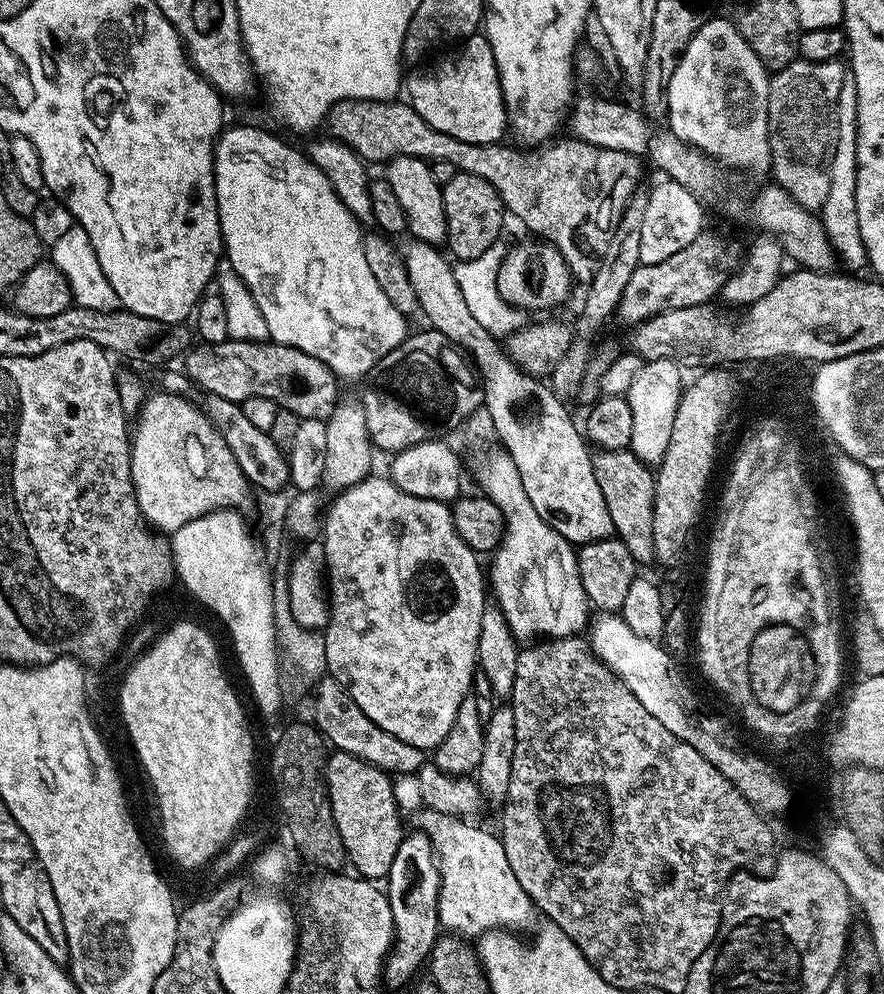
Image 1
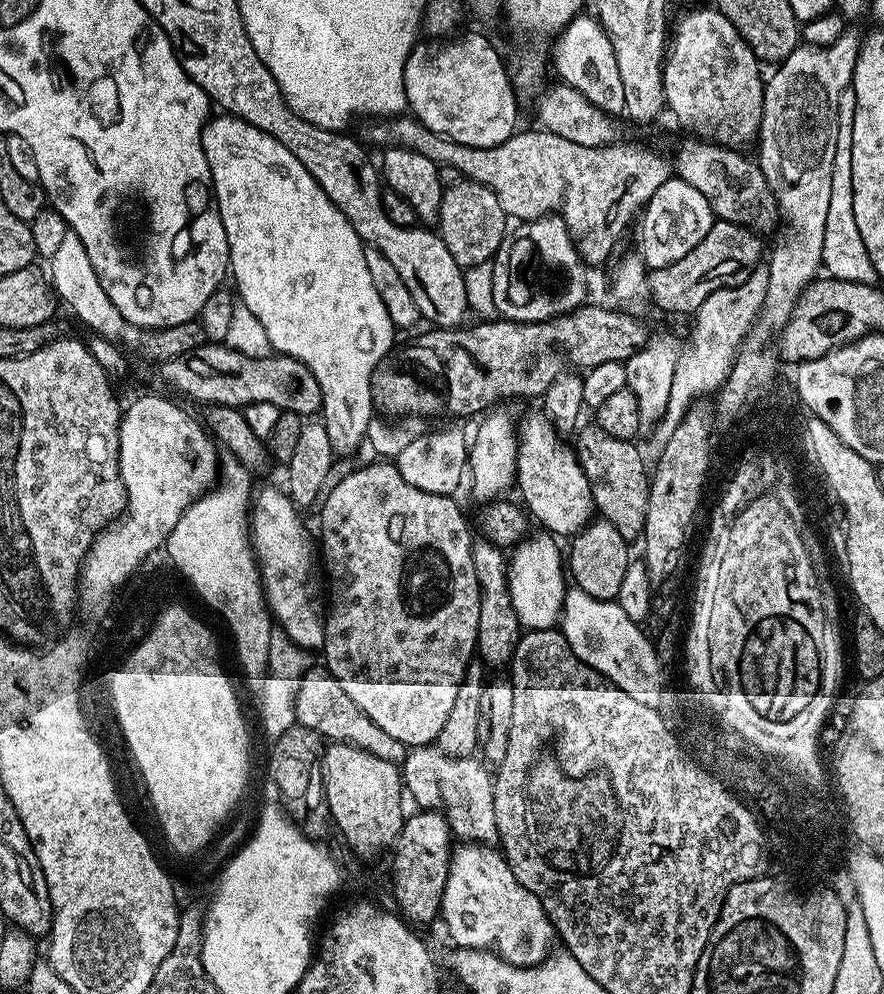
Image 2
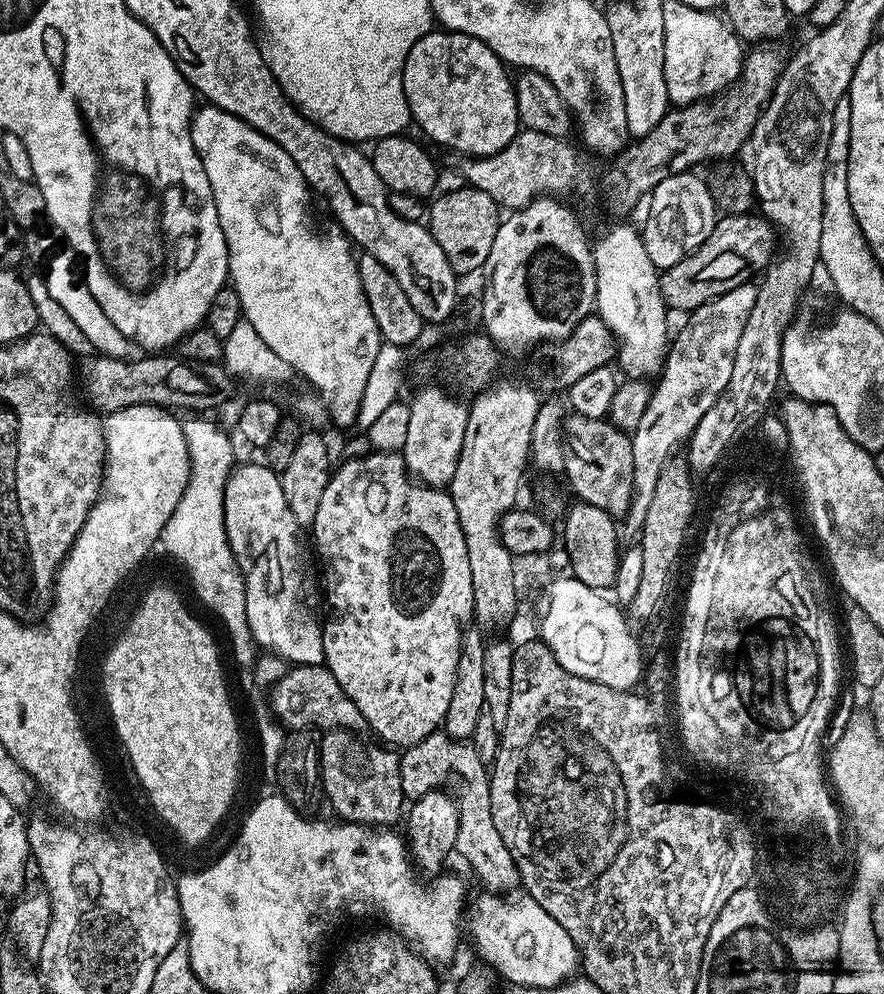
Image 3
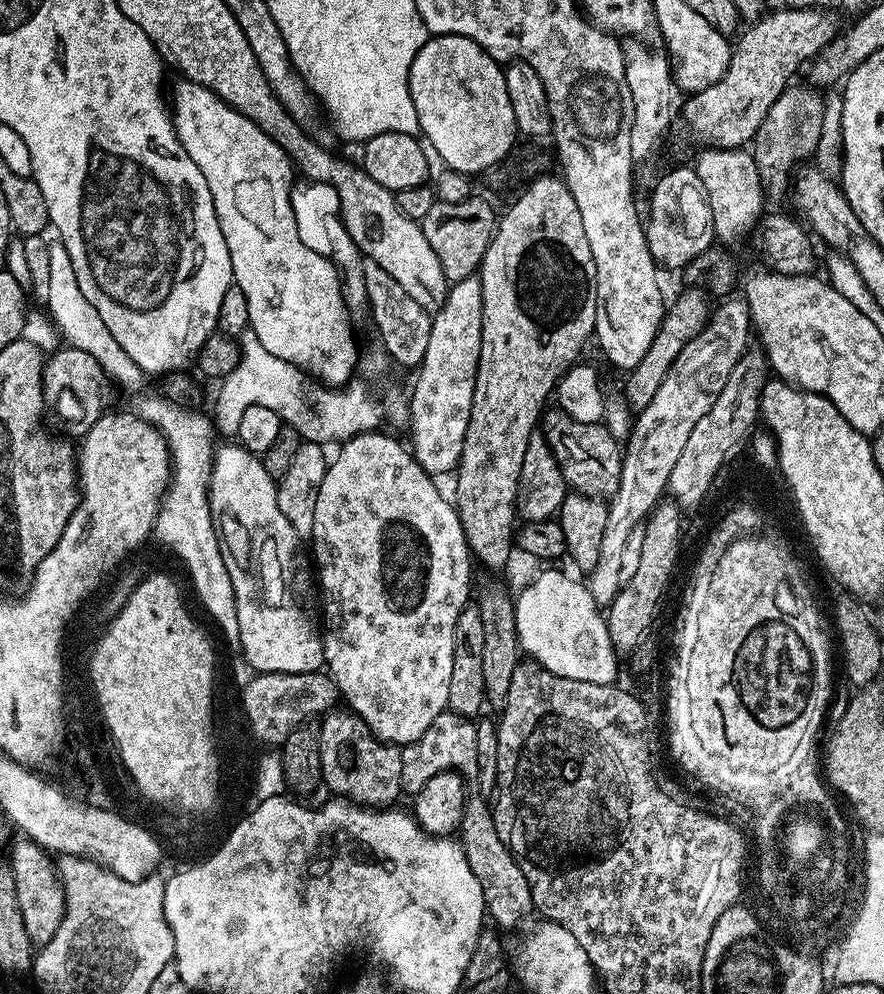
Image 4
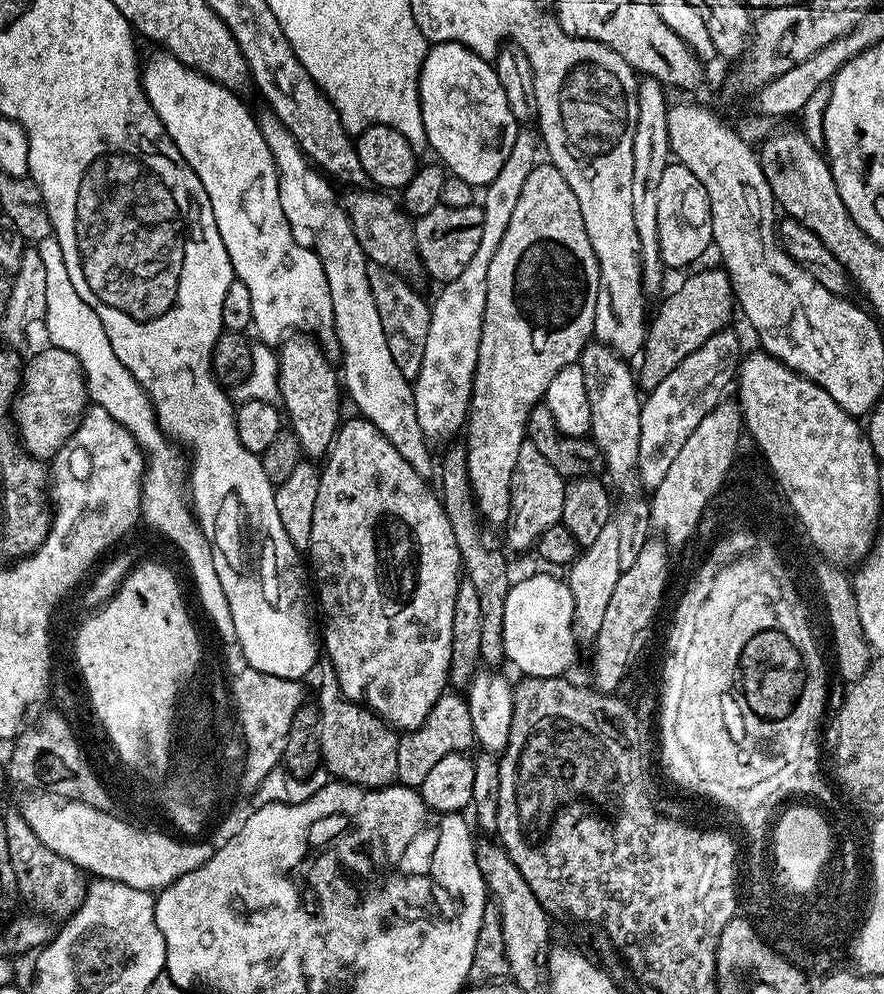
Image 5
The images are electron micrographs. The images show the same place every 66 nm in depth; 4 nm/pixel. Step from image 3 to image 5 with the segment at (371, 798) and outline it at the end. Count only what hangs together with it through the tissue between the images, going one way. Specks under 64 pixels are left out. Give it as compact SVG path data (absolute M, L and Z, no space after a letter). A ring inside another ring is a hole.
M321 663L319 672L320 758L323 767L337 781L356 784L360 788L386 788L395 785L400 745L397 729L377 716L371 708L346 699L338 686L331 664Z

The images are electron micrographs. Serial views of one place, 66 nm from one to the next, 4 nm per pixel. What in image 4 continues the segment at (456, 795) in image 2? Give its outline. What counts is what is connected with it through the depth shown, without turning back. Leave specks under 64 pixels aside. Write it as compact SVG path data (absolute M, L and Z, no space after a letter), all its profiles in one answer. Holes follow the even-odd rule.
M445 711L430 722L430 730L414 742L400 748L402 758L402 789L405 793L415 794L434 774L459 772L465 778L478 774L476 724L469 717ZM469 799L464 806L464 817L458 829L458 839L464 845L464 853L470 862L470 870L478 878L484 895L484 906L489 917L492 916L504 928L516 928L524 920L528 911L533 911L530 886L512 857L507 844L498 838L498 830L494 826L492 808L484 800Z

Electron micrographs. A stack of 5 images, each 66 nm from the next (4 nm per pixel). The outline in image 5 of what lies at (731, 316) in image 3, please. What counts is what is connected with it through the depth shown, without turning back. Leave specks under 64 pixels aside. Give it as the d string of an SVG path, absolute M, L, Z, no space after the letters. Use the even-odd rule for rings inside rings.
M732 330L714 334L710 338L706 338L706 342L702 346L698 346L698 350L694 350L694 354L682 358L682 362L678 362L678 366L674 370L670 370L670 374L666 374L665 380L658 382L658 386L643 397L640 405L638 470L636 472L645 489L648 487L648 490L655 490L660 485L662 478L666 478L666 473L670 471L670 465L673 464L674 458L682 451L686 438L690 438L690 434L694 434L698 422L702 422L702 418L706 418L706 414L710 414L710 410L717 408L725 399L724 391L727 390L728 383L730 383L729 388L733 383L734 373L737 371L741 356L740 340L732 333ZM610 522L602 526L598 538L586 545L567 569L566 583L574 598L572 627L576 629L577 637L581 641L595 641L598 629L602 626L602 618L606 614L606 605L614 594L614 586L618 586L621 571L618 562L618 526L615 522Z

